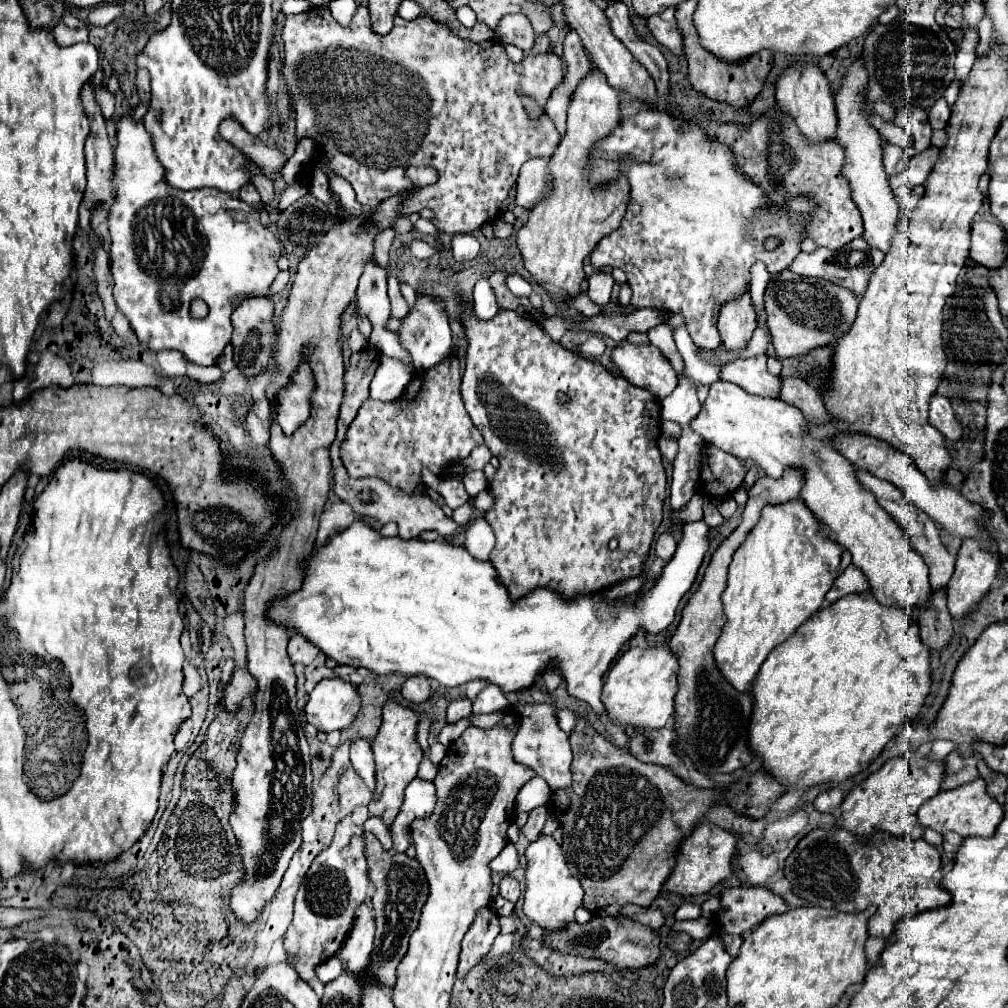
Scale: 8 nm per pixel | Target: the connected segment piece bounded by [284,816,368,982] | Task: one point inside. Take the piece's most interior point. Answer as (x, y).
(335, 885)

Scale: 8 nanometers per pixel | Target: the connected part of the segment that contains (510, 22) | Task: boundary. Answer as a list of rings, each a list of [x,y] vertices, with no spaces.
[[[508,14],[500,20],[500,26],[496,30],[496,40],[502,44],[514,44],[528,52],[534,46],[536,34],[532,32],[532,24],[526,16],[520,14]]]

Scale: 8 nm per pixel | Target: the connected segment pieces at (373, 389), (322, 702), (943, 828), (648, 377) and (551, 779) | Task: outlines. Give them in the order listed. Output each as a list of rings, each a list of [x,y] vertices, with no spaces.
[[[380,356],[380,366],[370,382],[370,398],[372,400],[388,400],[388,398],[398,398],[402,396],[402,392],[406,390],[408,382],[414,376],[414,368],[388,358],[388,356]]]
[[[330,678],[316,684],[306,702],[306,718],[322,732],[344,730],[360,710],[358,690],[342,678]]]
[[[974,780],[972,784],[962,784],[960,788],[952,788],[948,792],[938,792],[930,800],[926,800],[918,810],[918,822],[926,828],[934,828],[940,834],[956,832],[962,838],[966,836],[980,836],[988,838],[994,834],[996,826],[1004,818],[1004,806],[998,800],[992,800],[988,796],[988,790],[984,788],[984,780]]]
[[[622,340],[622,342],[618,342],[618,346],[612,348],[610,358],[612,358],[614,366],[620,370],[620,374],[622,374],[630,384],[652,392],[652,394],[654,394],[656,398],[660,398],[660,400],[666,398],[666,396],[676,388],[676,384],[678,384],[678,376],[676,376],[676,372],[672,370],[670,362],[668,362],[668,360],[662,356],[662,352],[660,352],[656,346],[652,346],[652,344],[640,344],[640,346],[636,346],[636,344],[630,344],[628,340]]]
[[[546,702],[546,704],[516,704],[516,710],[522,714],[522,722],[518,728],[518,734],[512,742],[512,752],[516,762],[526,764],[530,768],[534,768],[538,772],[538,776],[542,776],[552,794],[568,788],[568,784],[572,784],[572,748],[568,742],[568,734],[558,726],[558,718],[556,712],[558,708],[554,706],[554,702]]]

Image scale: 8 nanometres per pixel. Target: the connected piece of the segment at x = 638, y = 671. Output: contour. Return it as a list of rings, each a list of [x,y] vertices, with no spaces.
[[[668,646],[656,648],[630,648],[624,652],[612,670],[606,676],[602,702],[612,720],[626,726],[644,726],[644,728],[662,728],[674,716],[674,694],[678,662]]]

